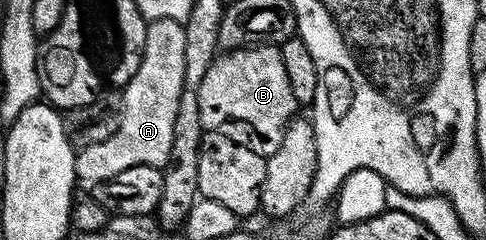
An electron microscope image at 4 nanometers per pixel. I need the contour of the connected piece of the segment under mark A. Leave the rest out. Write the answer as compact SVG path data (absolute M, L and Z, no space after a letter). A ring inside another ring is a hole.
M163 18L146 23L147 38L143 46L143 58L139 62L139 70L130 78L123 89L123 107L121 125L107 142L99 142L99 146L87 146L77 152L77 179L90 186L103 184L115 178L115 174L123 174L123 170L131 170L131 166L155 166L163 169L169 161L172 150L172 139L175 138L175 116L179 114L179 100L183 94L184 53L187 43L184 23L180 20Z

